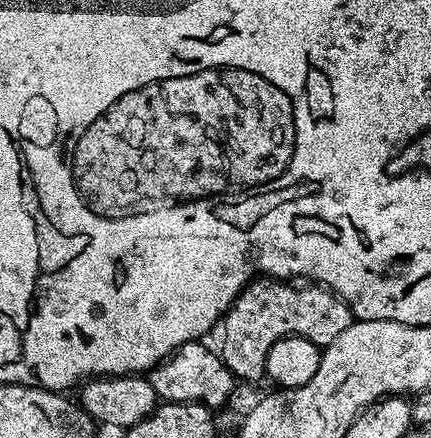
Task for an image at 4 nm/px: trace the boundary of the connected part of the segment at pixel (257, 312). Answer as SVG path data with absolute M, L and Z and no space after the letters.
M273 278L251 280L221 321L220 355L230 373L239 381L258 380L267 375L270 352L283 336L304 336L321 350L336 342L336 338L340 338L355 319L350 307L321 284Z

